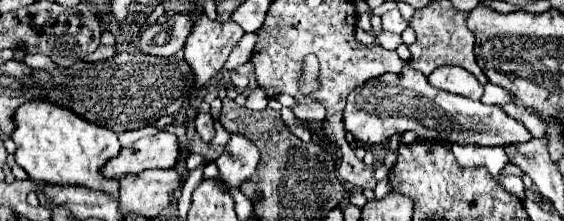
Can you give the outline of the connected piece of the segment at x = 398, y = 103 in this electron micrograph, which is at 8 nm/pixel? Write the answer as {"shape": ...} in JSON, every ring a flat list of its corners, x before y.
{"shape":[[409,65,399,73,385,73,357,87,343,109,345,129,363,145,381,145,393,133,415,131,419,139,435,139,449,143,477,143,477,145,509,145,531,139,523,123,507,117,497,105,483,105,481,101,465,99,461,95,445,95,429,87,427,77,413,71]]}

